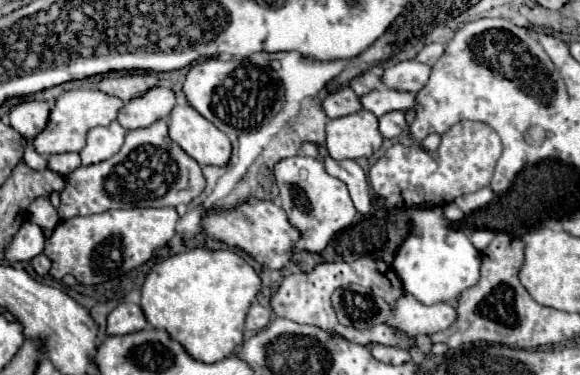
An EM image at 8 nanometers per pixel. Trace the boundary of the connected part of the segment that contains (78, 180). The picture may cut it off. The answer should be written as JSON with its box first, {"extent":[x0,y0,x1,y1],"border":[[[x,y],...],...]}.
{"extent":[58,119,206,219],"border":[[[166,119],[138,131],[128,131],[122,149],[96,165],[80,167],[70,173],[68,185],[62,191],[62,205],[58,209],[60,219],[72,219],[78,215],[94,215],[108,209],[134,209],[134,207],[176,207],[190,203],[204,189],[206,181],[200,165],[186,155],[168,137]]]}

